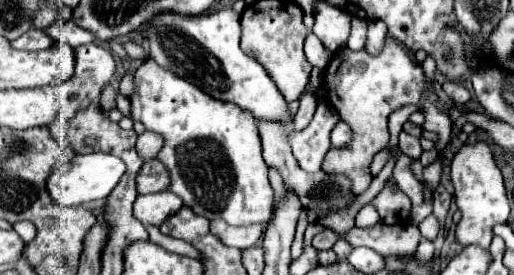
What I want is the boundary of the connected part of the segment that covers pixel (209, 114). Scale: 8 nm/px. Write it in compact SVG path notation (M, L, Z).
M147 58L135 70L135 94L131 96L131 114L135 120L141 120L147 130L159 132L165 138L165 144L157 158L171 172L169 190L181 196L183 202L199 216L205 216L209 220L223 218L227 224L233 226L269 222L273 208L273 190L267 178L267 164L261 156L257 122L247 110L231 106L231 102L219 102L211 98L171 70L159 66L153 58Z

